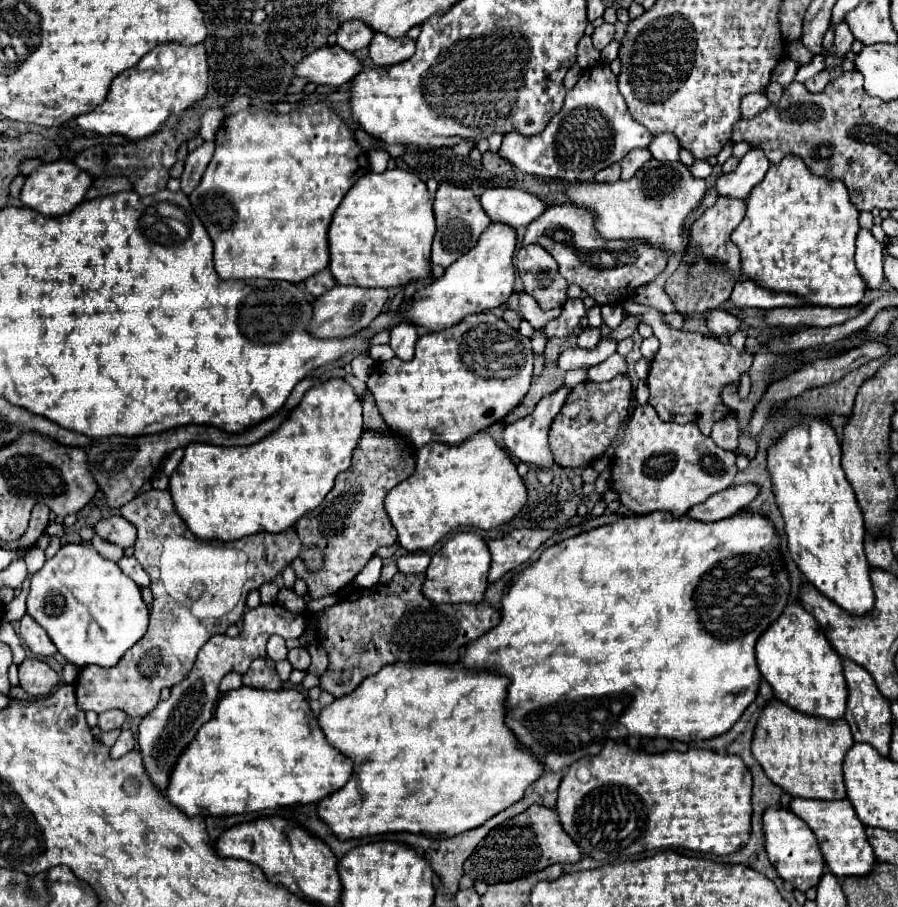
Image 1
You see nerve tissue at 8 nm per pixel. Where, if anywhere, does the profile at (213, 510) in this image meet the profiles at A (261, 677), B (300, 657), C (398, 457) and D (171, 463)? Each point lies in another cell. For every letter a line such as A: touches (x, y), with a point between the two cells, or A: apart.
A: apart
B: apart
C: touches (333, 482)
D: touches (178, 463)

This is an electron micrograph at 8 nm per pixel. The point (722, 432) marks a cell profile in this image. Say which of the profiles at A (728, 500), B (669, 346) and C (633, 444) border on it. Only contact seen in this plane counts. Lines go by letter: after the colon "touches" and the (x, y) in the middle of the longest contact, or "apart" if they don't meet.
A: apart
B: touches (718, 419)
C: touches (719, 446)

